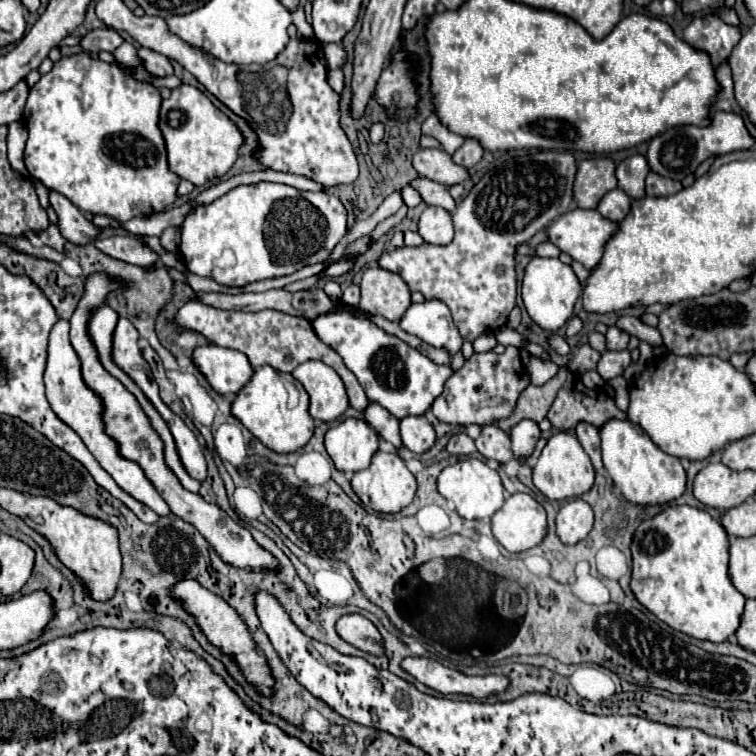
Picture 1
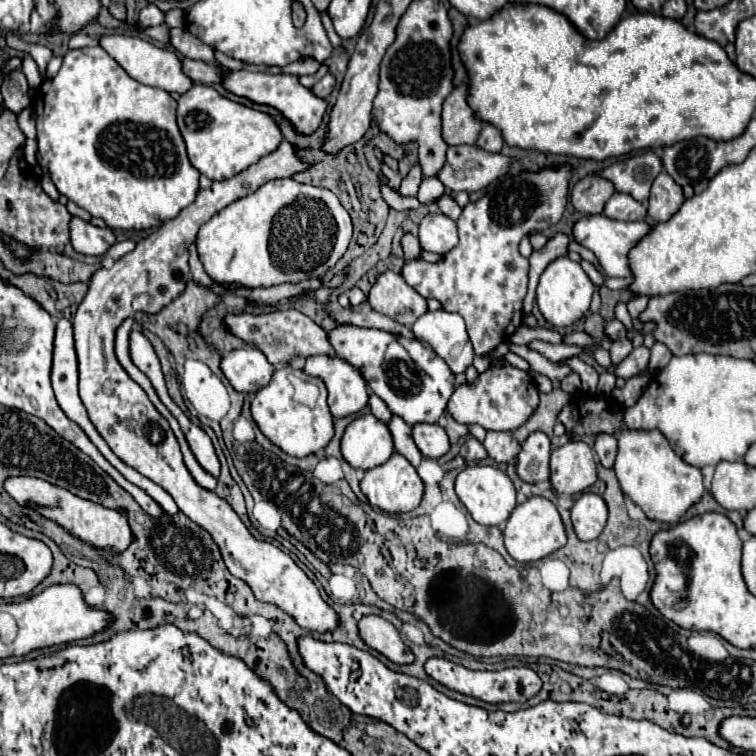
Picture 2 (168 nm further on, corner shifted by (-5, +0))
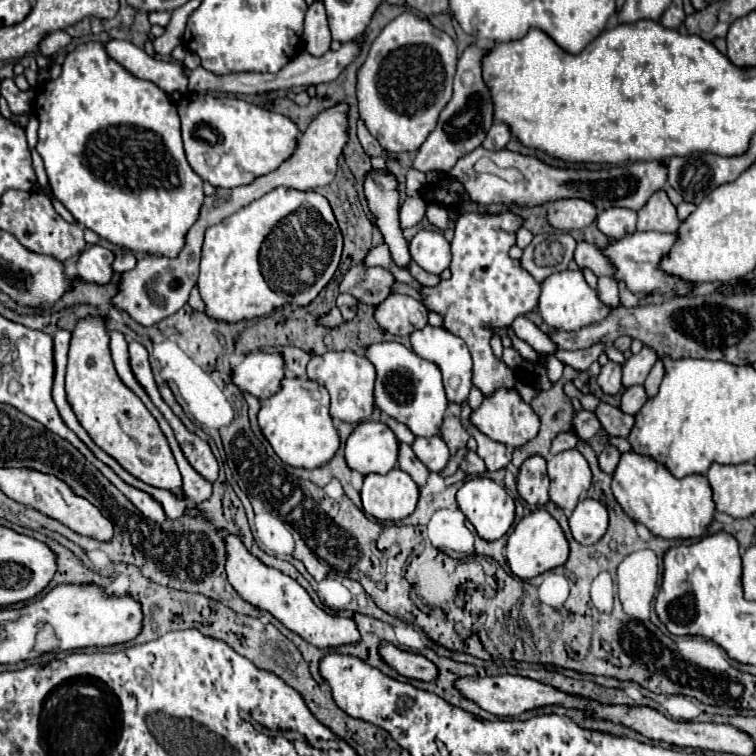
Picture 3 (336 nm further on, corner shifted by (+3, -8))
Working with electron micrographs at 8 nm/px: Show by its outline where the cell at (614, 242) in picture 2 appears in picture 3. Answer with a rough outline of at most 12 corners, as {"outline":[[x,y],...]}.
{"outline":[[634,232],[602,248],[632,292],[686,296],[658,270],[676,236]]}

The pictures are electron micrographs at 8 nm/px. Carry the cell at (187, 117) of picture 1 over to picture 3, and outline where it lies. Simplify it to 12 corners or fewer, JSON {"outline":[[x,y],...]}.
{"outline":[[238,98],[178,102],[188,164],[216,188],[294,152],[296,124]]}

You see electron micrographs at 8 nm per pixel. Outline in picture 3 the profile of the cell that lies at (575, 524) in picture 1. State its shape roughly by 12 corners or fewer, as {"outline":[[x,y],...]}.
{"outline":[[582,498],[568,518],[576,542],[594,544],[608,528],[606,508]]}

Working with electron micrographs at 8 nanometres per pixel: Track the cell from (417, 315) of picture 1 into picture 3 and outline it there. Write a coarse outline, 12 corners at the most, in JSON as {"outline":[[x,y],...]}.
{"outline":[[446,328],[410,334],[412,350],[434,362],[450,402],[468,398],[472,360]]}

